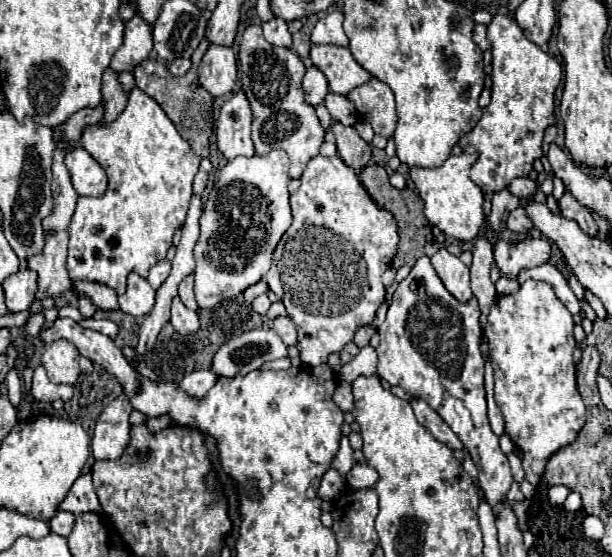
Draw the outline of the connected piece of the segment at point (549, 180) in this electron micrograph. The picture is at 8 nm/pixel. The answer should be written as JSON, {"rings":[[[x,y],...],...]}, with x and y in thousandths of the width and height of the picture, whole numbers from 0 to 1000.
{"rings":[[[886,280],[882,287],[889,298],[889,309],[892,312],[892,321],[882,332],[882,339],[892,352],[895,352],[897,348],[902,348],[904,343],[904,307],[891,280]]]}

